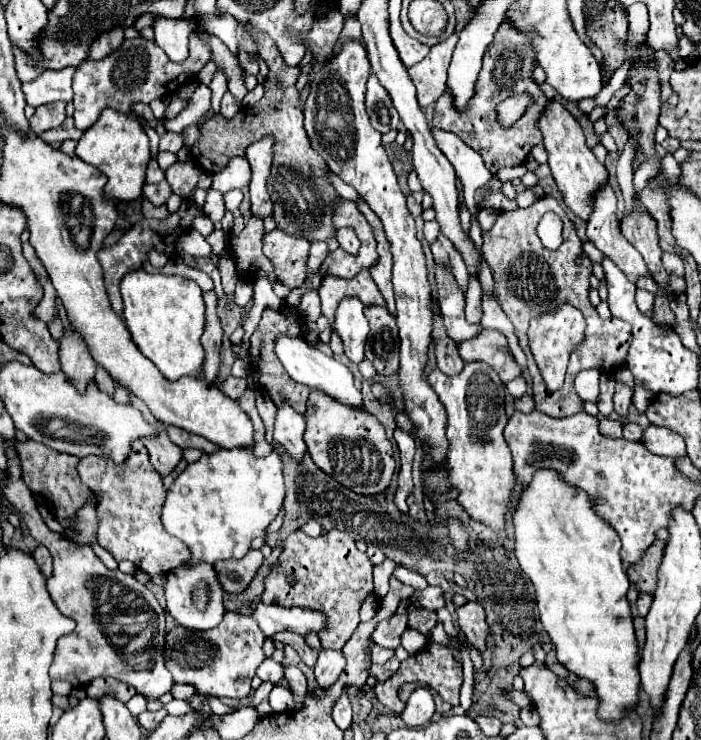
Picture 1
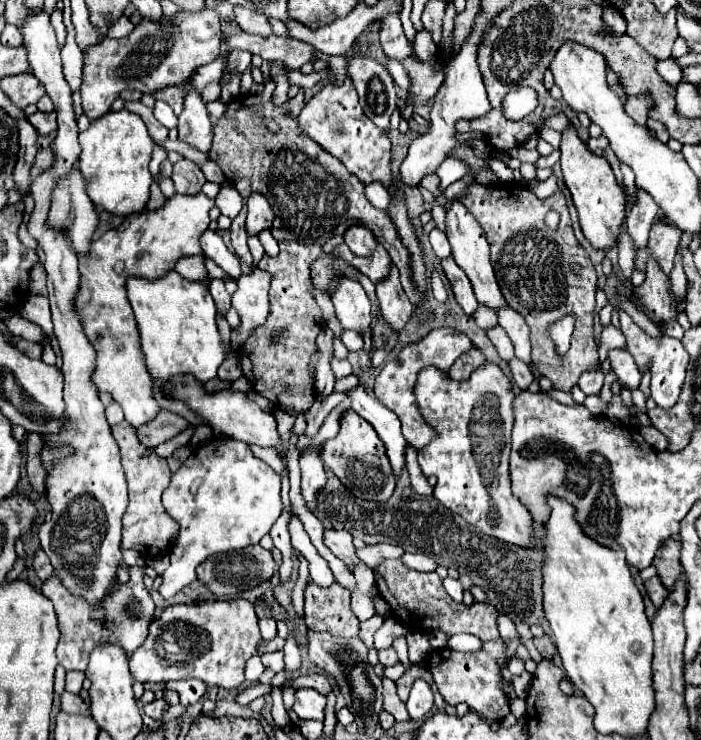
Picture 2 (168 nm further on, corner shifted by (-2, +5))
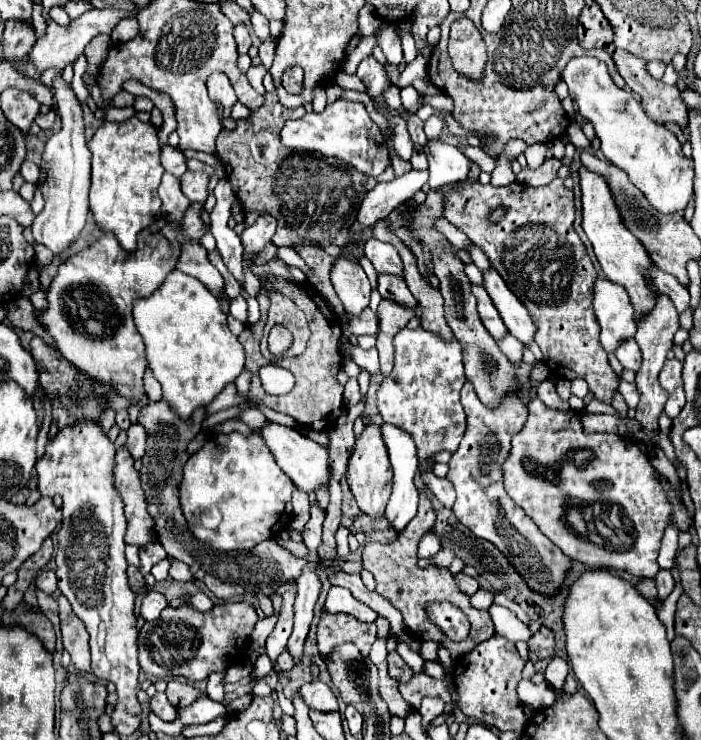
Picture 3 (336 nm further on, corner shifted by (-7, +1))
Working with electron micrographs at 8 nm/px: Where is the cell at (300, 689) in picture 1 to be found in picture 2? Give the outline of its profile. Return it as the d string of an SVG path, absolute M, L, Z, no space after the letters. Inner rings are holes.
M301 688L297 690L297 702L293 706L295 714L299 718L309 718L309 720L325 720L325 706L327 706L327 700L323 694L319 694L317 690L311 690L311 688Z

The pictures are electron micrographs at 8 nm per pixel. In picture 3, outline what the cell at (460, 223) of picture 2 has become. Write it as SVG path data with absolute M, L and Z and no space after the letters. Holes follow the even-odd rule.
M494 268L482 270L482 276L484 276L484 288L486 288L488 296L492 298L492 304L498 310L500 318L504 320L508 332L512 336L516 336L522 344L528 344L532 340L532 336L534 336L534 322L530 320L528 310L508 290L508 286L496 274Z

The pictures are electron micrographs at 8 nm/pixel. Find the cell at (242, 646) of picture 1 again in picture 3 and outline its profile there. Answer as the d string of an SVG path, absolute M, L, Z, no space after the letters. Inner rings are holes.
M222 602L208 612L168 606L158 620L146 622L140 630L140 668L154 678L166 680L170 676L182 676L192 682L202 682L212 672L246 662L248 638L258 620L256 608L248 602Z

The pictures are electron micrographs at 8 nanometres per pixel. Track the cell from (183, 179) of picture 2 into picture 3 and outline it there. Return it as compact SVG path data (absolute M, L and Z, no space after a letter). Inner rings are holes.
M186 170L184 176L180 178L182 182L182 192L186 194L186 198L190 202L206 202L206 188L208 188L208 174L204 170L198 170L198 172L192 172L192 170Z

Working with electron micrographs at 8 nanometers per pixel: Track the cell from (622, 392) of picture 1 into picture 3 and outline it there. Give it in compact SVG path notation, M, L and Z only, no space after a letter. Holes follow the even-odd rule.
M634 340L622 344L618 350L616 350L616 358L620 360L620 364L626 368L626 370L632 370L632 372L638 372L640 364L642 364L642 354L640 354L640 348Z

